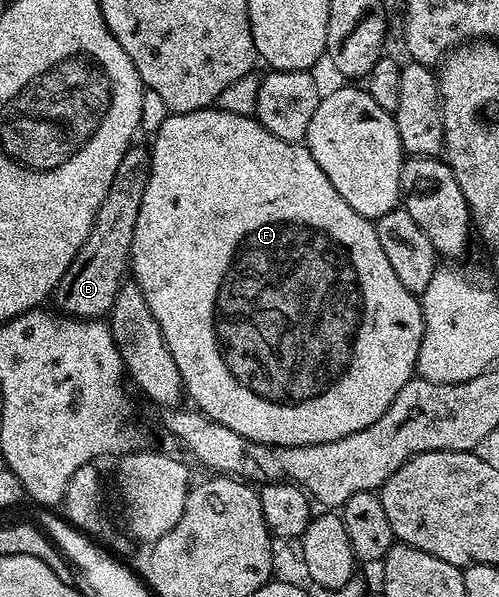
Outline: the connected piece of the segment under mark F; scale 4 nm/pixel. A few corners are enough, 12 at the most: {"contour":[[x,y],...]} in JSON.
{"contour":[[165,117],[128,267],[185,394],[372,425],[426,332],[306,145]]}

